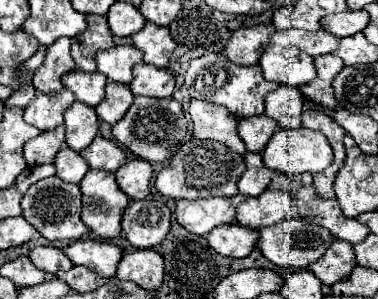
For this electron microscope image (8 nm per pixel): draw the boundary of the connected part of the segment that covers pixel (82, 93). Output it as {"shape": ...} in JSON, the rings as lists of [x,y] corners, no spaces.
{"shape":[[[74,70],[62,76],[62,84],[74,92],[78,102],[84,102],[88,106],[100,104],[104,98],[104,86],[106,86],[106,76],[100,72],[82,72]]]}

